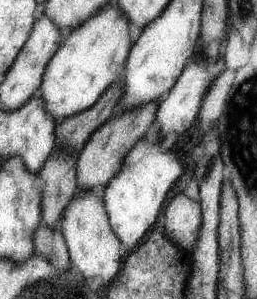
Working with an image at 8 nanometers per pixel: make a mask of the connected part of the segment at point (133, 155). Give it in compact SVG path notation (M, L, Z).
M144 137L128 151L120 171L102 191L106 193L105 208L110 209L109 221L114 221L114 229L118 229L117 236L122 237L127 248L134 249L140 243L140 237L144 239L152 229L160 211L164 209L170 189L176 185L182 173L184 169L170 146L164 149L158 141L146 141Z

